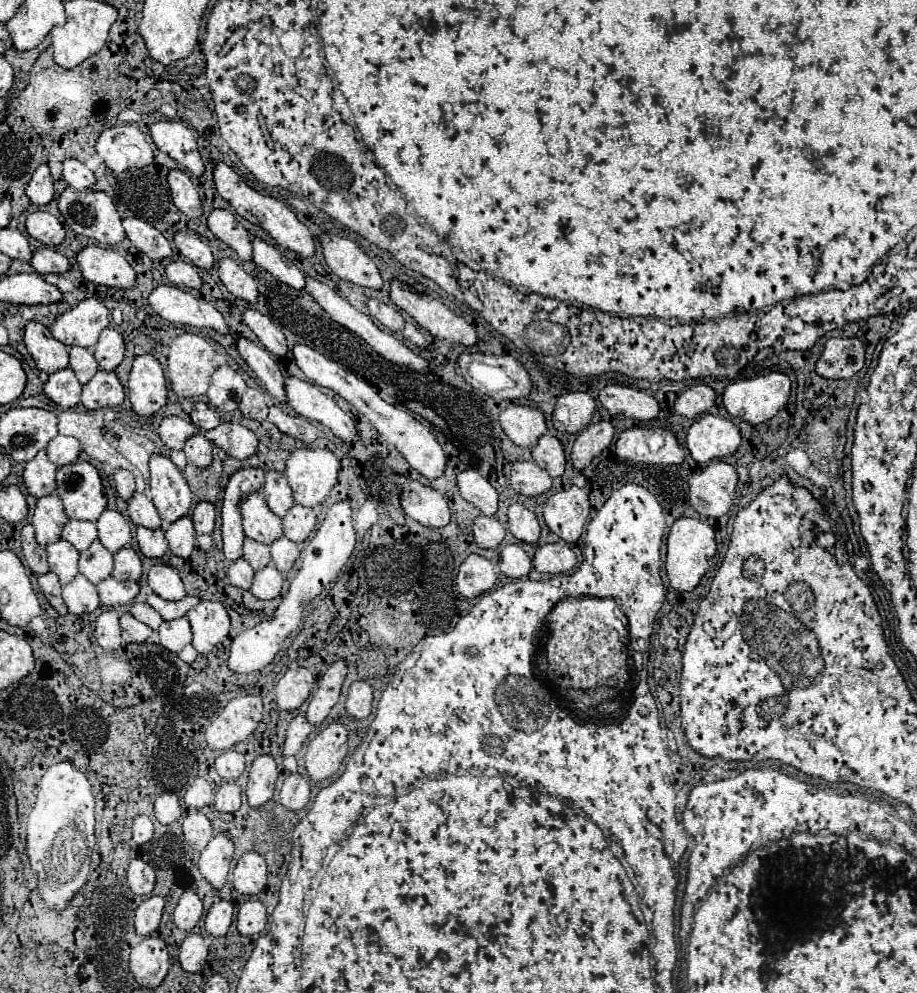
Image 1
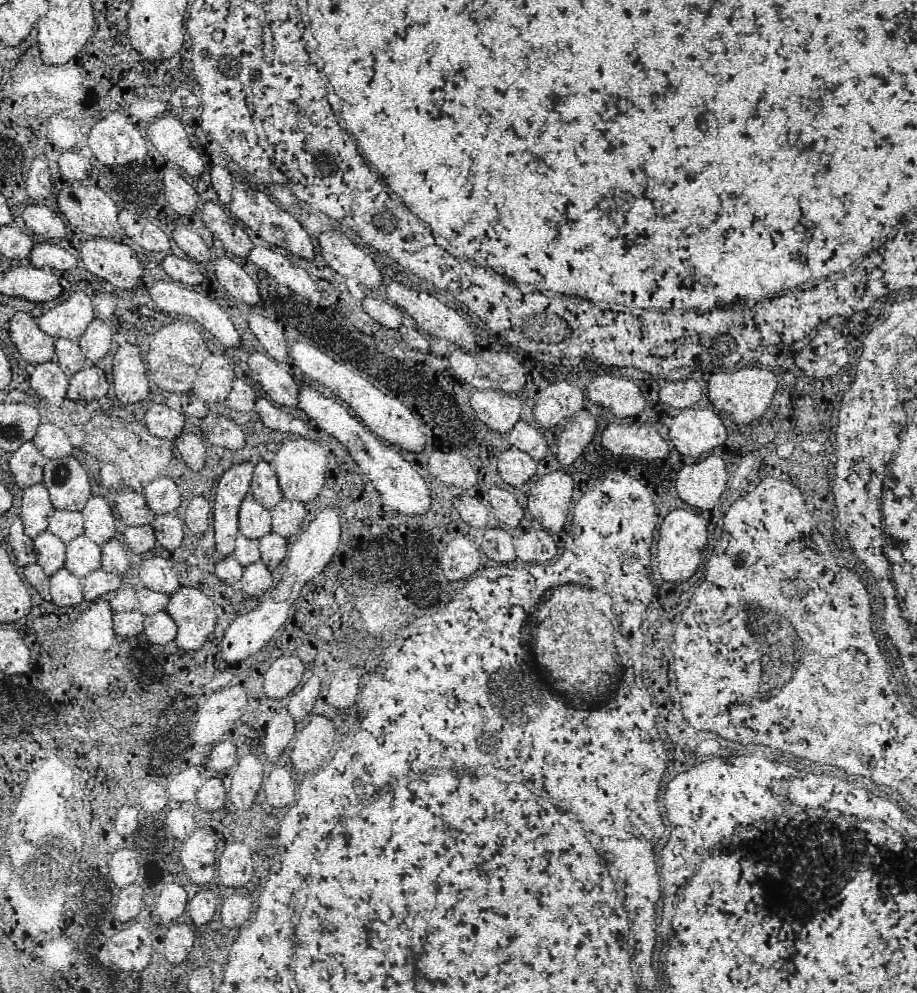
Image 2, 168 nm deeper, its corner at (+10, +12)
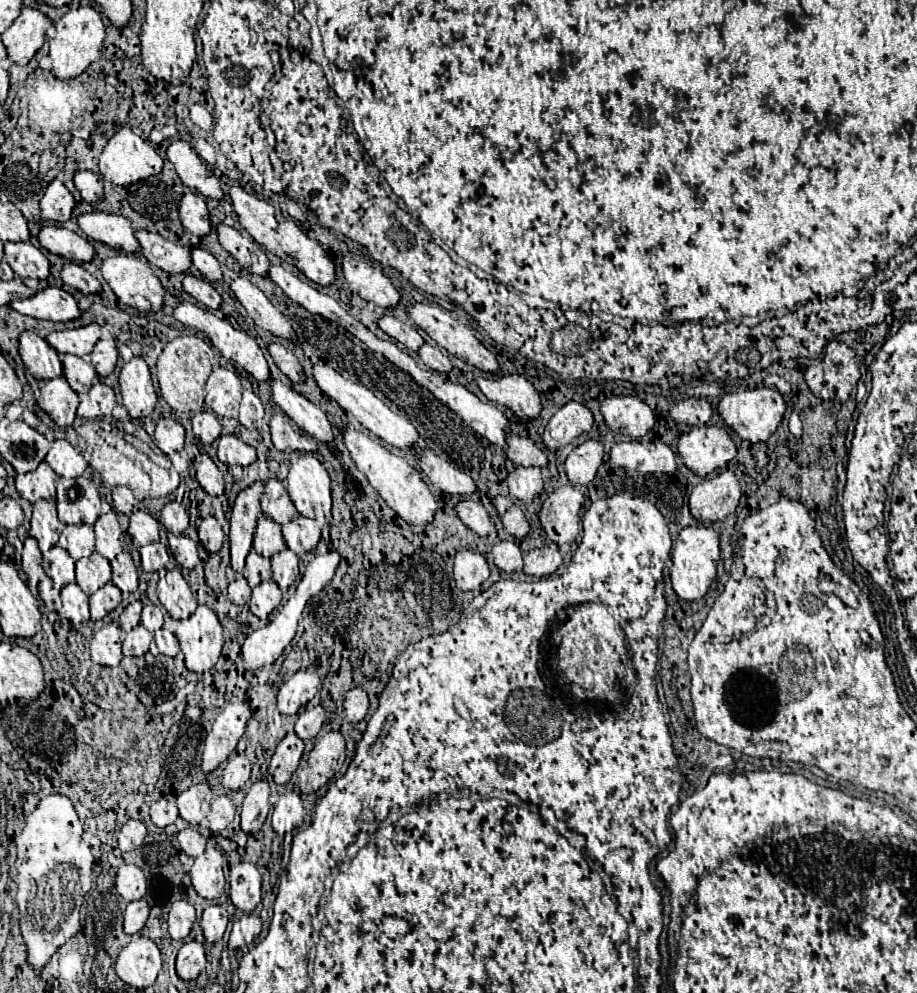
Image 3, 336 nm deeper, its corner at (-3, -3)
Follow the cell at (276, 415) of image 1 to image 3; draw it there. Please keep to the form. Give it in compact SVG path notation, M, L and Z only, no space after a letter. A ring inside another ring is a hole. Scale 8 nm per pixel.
M277 411L271 419L271 437L273 445L279 451L291 453L291 451L317 451L317 441L309 437L307 433L301 433L293 427L293 421L283 413Z

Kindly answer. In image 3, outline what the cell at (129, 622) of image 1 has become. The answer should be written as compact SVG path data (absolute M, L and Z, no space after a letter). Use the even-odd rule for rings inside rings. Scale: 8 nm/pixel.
M137 625L131 633L125 635L123 639L123 655L125 657L139 657L139 655L145 655L149 651L149 643L151 643L151 633L143 627L143 625Z

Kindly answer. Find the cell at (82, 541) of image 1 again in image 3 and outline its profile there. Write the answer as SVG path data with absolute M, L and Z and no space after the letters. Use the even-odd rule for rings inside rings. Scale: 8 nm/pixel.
M67 525L59 537L59 547L63 547L73 559L87 557L95 551L95 535L89 525Z

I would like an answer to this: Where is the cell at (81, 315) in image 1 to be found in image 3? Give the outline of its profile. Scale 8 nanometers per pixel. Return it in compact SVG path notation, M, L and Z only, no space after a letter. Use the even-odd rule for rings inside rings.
M97 323L79 329L55 331L47 335L47 343L57 353L71 353L77 357L87 357L99 339L101 339L101 327Z

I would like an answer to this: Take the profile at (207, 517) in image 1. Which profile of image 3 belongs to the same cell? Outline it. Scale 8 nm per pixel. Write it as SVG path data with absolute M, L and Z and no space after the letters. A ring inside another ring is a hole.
M205 517L201 521L201 525L199 525L199 541L209 553L221 551L223 531L221 531L221 525L219 525L219 521L215 517Z

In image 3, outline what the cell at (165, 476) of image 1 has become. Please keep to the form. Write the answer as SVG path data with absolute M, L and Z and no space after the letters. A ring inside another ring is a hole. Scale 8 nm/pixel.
M173 501L173 503L169 503L169 505L163 507L163 511L161 511L161 523L163 523L163 527L165 527L169 533L173 533L173 535L183 535L185 529L189 527L189 515L187 515L187 511L183 509L181 503Z

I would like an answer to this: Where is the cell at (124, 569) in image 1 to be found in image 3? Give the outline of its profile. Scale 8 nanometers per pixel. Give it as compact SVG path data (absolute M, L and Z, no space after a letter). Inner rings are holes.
M129 551L119 553L110 563L113 569L113 585L117 585L121 589L123 600L128 599L130 594L137 589L137 567L129 555Z

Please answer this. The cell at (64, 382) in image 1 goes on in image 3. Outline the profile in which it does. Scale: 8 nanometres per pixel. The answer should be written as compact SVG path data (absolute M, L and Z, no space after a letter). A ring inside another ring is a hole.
M65 377L49 379L41 387L41 395L37 399L37 405L59 425L69 427L75 419L75 411L79 405L77 393L69 387Z

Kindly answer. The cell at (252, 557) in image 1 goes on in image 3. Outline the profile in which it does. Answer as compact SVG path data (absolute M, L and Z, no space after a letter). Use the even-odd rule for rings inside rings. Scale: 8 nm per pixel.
M251 551L247 555L247 563L245 563L243 575L245 575L245 579L249 581L251 587L257 587L259 583L271 579L271 561L261 557L261 555L257 555L255 551Z

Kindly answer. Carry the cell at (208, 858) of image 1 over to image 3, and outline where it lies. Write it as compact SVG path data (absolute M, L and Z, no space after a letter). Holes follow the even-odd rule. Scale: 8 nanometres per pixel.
M207 847L205 853L195 859L189 875L199 897L211 899L211 901L219 899L225 889L221 851L217 851L215 847Z

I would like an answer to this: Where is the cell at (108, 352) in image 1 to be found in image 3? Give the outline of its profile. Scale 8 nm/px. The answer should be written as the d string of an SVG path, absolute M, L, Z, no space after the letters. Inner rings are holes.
M105 337L95 345L95 349L91 353L91 365L95 367L99 377L105 377L115 369L117 357L119 355L117 355L117 349L115 349L115 341L111 337Z

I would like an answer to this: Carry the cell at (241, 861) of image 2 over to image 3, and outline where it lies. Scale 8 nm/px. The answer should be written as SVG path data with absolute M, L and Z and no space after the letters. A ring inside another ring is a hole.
M239 863L231 869L229 899L245 913L251 913L261 903L261 875L253 863Z

